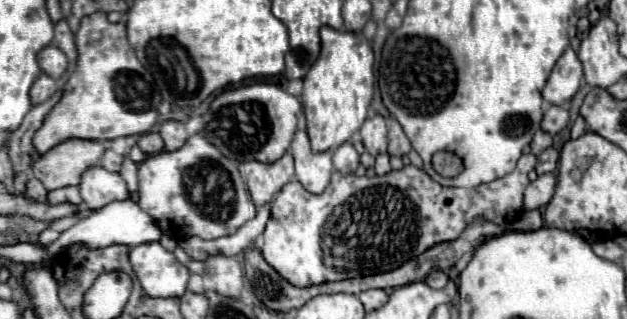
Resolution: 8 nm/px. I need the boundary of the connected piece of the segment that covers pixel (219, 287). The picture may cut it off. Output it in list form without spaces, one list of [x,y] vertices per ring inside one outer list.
[[[209,257],[205,261],[205,275],[213,281],[217,293],[221,293],[223,297],[241,299],[245,273],[235,257]]]

